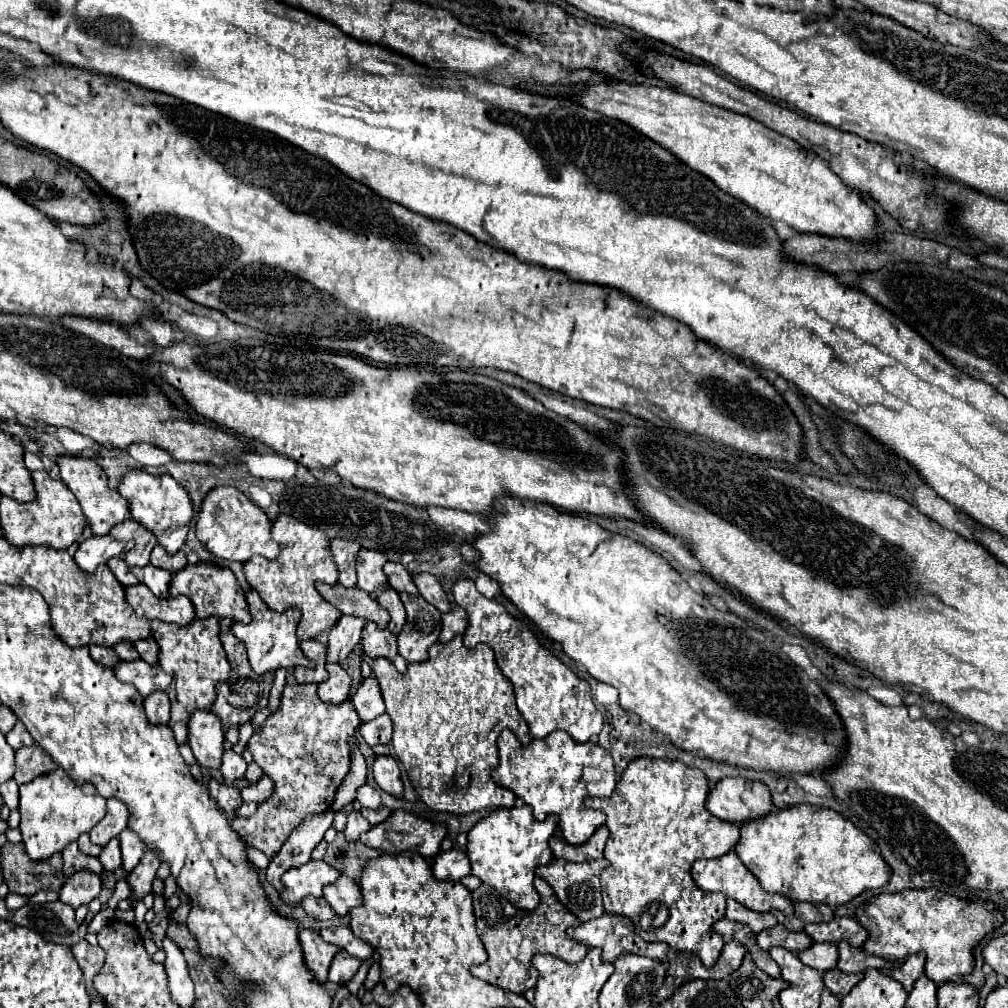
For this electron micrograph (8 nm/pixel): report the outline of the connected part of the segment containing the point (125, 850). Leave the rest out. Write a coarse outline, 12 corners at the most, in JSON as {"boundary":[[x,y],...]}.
{"boundary":[[126,828],[118,836],[122,868],[132,872],[144,854],[144,844]]}

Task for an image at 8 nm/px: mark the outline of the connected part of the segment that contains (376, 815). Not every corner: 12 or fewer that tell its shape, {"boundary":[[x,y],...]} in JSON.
{"boundary":[[362,808],[360,814],[374,826],[384,822],[392,810]]}

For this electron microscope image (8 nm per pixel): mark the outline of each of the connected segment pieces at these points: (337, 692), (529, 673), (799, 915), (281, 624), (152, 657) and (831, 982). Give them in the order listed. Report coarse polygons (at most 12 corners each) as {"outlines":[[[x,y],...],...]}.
{"outlines":[[[326,664],[330,678],[318,686],[318,698],[342,704],[350,696],[344,668]],[[456,580],[464,646],[484,642],[534,738],[600,734],[588,682],[474,580]],[[796,902],[792,918],[778,914],[788,930],[810,922],[828,922],[834,912],[826,904]],[[246,594],[250,624],[234,622],[252,670],[310,666],[296,628],[300,612],[272,612]],[[152,636],[136,640],[134,648],[148,664],[158,662],[158,644]],[[838,968],[824,974],[824,986],[838,998],[864,978]]]}

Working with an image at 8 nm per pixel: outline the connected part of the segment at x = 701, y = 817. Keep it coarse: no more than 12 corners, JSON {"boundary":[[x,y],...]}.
{"boundary":[[632,760],[606,812],[604,910],[716,964],[726,896],[690,866],[736,846],[698,768]]}

